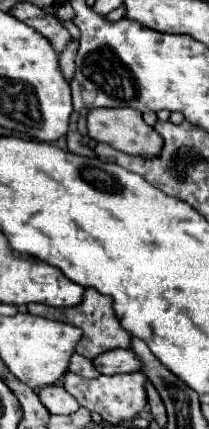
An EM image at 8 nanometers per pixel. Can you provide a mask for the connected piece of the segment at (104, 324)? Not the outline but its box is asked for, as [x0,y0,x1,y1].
[27,287,131,359]

